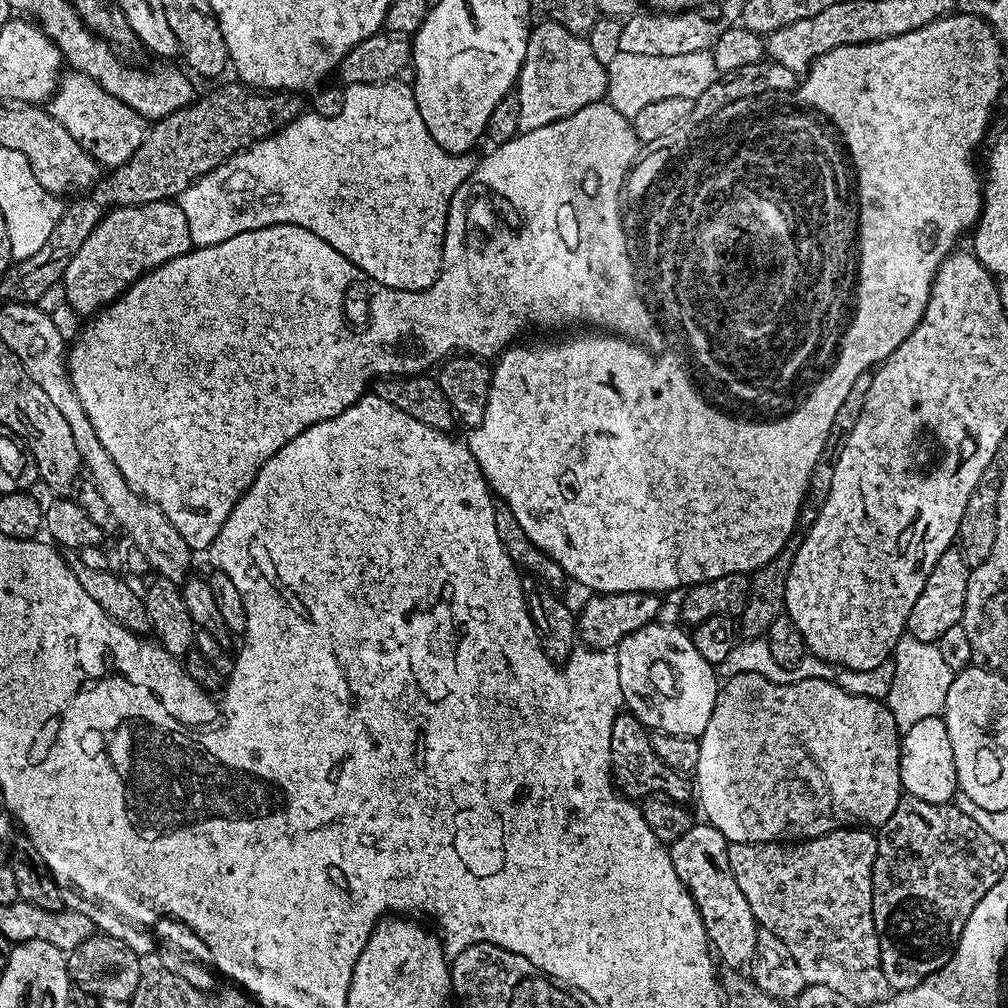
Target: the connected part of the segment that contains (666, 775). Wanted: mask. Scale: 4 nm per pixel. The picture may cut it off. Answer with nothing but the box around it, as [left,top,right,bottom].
[610,711,694,805]

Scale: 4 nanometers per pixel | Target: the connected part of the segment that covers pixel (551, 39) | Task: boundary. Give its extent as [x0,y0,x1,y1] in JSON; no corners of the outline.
[514,18,608,132]

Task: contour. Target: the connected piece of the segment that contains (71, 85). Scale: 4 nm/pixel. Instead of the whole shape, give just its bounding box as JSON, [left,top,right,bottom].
[46,73,148,170]

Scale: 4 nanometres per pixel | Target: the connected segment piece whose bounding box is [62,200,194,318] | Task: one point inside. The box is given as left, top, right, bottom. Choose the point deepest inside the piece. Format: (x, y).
(128, 243)

